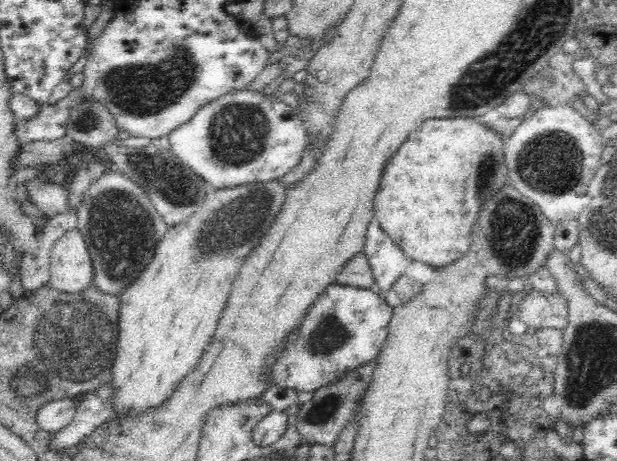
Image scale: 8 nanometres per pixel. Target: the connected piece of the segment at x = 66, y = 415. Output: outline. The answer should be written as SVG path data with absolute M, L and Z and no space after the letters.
M63 397L62 399L47 402L37 413L36 425L39 429L50 432L52 435L67 427L77 411L78 399Z

